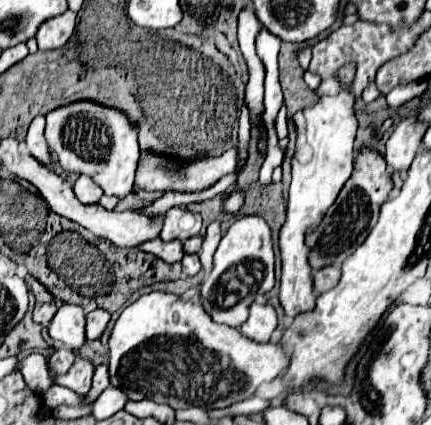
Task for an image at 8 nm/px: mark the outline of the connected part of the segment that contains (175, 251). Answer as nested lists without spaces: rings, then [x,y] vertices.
[[[152,238],[148,242],[142,242],[138,246],[140,250],[148,252],[148,254],[154,254],[156,258],[168,262],[168,264],[174,264],[174,262],[180,262],[182,260],[182,242],[178,240],[170,240],[170,242],[164,242],[160,238]]]

